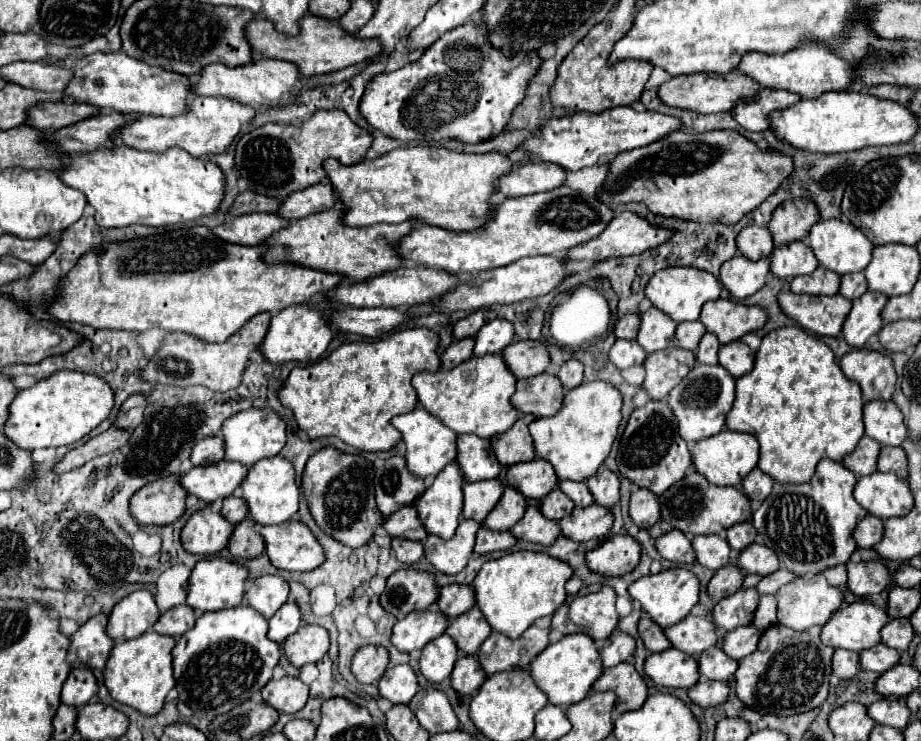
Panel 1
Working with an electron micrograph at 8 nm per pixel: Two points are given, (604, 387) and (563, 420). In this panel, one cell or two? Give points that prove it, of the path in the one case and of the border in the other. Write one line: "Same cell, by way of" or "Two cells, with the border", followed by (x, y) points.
Same cell, by way of (582, 399)

